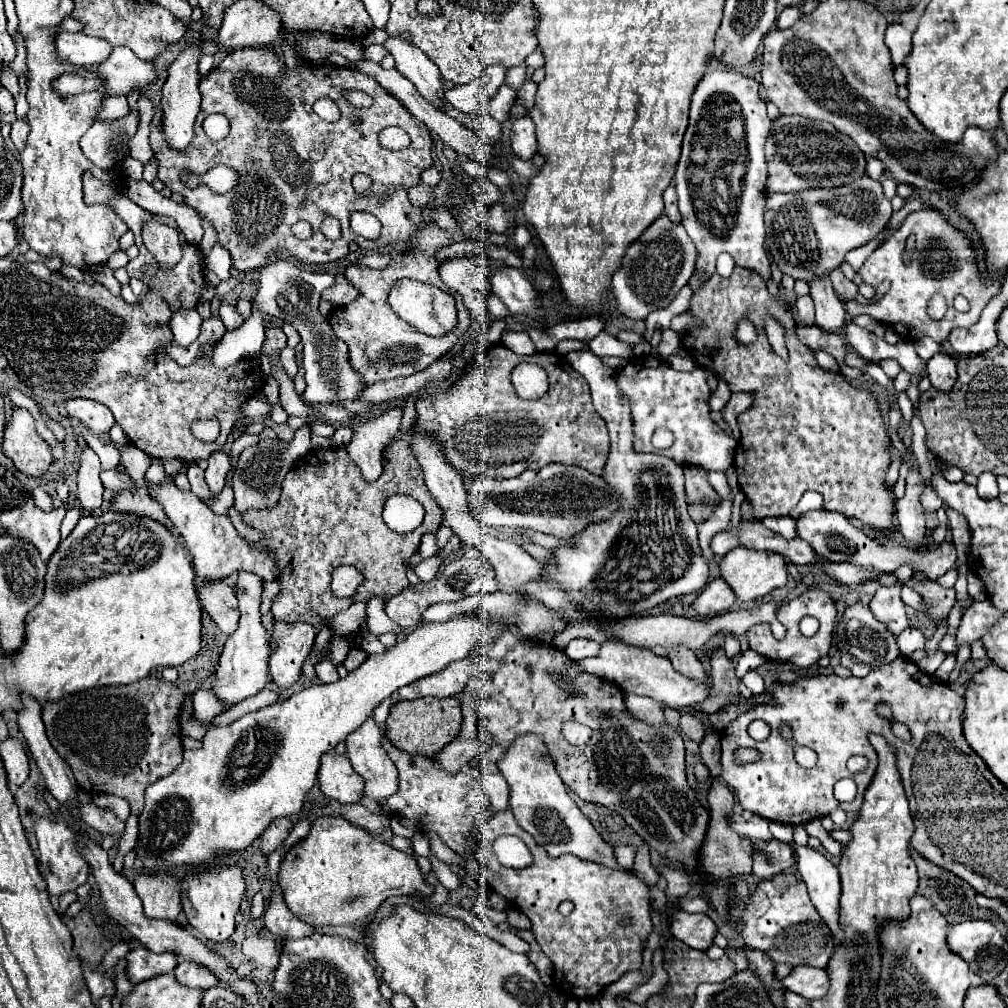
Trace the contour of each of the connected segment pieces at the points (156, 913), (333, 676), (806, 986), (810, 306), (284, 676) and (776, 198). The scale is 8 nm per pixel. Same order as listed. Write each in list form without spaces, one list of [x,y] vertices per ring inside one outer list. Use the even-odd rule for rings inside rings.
[[[170,873],[138,875],[134,889],[142,899],[146,917],[176,921],[182,911],[180,879]]]
[[[322,661],[320,665],[318,665],[318,681],[322,681],[322,683],[334,683],[334,681],[338,681],[340,677],[338,677],[338,673],[336,673],[336,665],[332,663],[332,661]]]
[[[800,965],[794,967],[792,973],[786,979],[782,979],[782,983],[788,991],[794,991],[806,999],[822,999],[828,993],[830,979],[826,969]]]
[[[810,295],[796,297],[796,315],[800,323],[814,325],[814,301]]]
[[[274,623],[270,641],[270,675],[280,689],[296,683],[302,663],[314,647],[314,639],[316,629],[310,623]]]
[[[862,177],[854,181],[854,185],[842,185],[834,189],[804,189],[796,193],[770,193],[766,199],[766,239],[782,273],[792,275],[794,279],[806,281],[808,275],[826,275],[836,269],[844,255],[856,247],[866,245],[872,241],[890,221],[892,205],[890,199],[884,195],[880,181],[870,177]]]

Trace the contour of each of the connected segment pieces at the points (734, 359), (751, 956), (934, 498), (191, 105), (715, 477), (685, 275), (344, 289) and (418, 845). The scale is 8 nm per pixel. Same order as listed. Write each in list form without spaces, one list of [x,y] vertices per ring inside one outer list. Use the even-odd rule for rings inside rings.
[[[734,267],[734,273],[732,273],[730,277],[720,277],[718,273],[714,273],[714,275],[710,277],[710,281],[708,281],[706,285],[702,285],[702,289],[694,291],[694,293],[692,293],[692,299],[690,299],[690,305],[688,305],[688,311],[690,311],[696,319],[702,321],[702,327],[694,327],[694,329],[688,329],[686,333],[682,333],[682,347],[694,357],[694,361],[696,361],[702,369],[708,369],[708,371],[712,371],[716,377],[724,379],[732,393],[740,393],[740,391],[742,391],[742,393],[750,393],[750,395],[754,397],[752,407],[738,415],[738,427],[740,427],[742,439],[740,439],[740,443],[738,443],[738,453],[736,453],[736,459],[734,459],[734,467],[736,467],[736,473],[738,473],[740,489],[742,489],[742,493],[746,495],[746,499],[750,501],[754,517],[756,517],[758,521],[762,521],[762,519],[766,519],[766,517],[786,517],[786,515],[790,513],[790,509],[794,509],[794,507],[798,505],[800,497],[802,497],[806,491],[818,491],[818,493],[824,497],[824,509],[838,511],[838,513],[846,515],[848,519],[856,519],[856,521],[860,521],[860,523],[870,523],[870,525],[876,525],[876,519],[894,519],[894,517],[896,517],[896,513],[894,513],[894,509],[892,509],[892,507],[894,507],[894,493],[892,493],[892,489],[886,489],[886,487],[884,487],[884,473],[886,473],[886,469],[890,467],[890,451],[888,451],[888,449],[892,449],[892,443],[890,443],[890,439],[888,439],[888,435],[886,435],[886,431],[884,431],[884,421],[882,421],[878,403],[874,401],[874,397],[872,397],[870,391],[860,391],[860,389],[852,387],[842,375],[838,375],[838,373],[828,373],[828,371],[824,371],[824,369],[816,363],[814,353],[812,353],[806,345],[802,345],[802,343],[798,341],[796,333],[794,333],[794,329],[796,329],[796,319],[794,319],[794,315],[790,313],[790,307],[788,307],[786,297],[784,297],[782,293],[778,293],[778,297],[772,297],[772,295],[768,293],[766,281],[762,281],[762,277],[758,277],[758,273],[754,273],[754,271],[750,271],[750,269],[744,269],[744,267]],[[768,313],[770,313],[772,317],[776,317],[778,321],[782,321],[782,325],[786,327],[786,337],[788,337],[788,339],[786,339],[786,347],[788,347],[788,357],[786,357],[786,359],[778,357],[778,355],[772,351],[772,347],[770,347],[770,343],[768,343],[768,339],[766,339],[766,335],[764,335],[762,321],[764,321],[764,315],[768,315]],[[744,317],[746,317],[748,321],[752,321],[752,325],[756,327],[756,333],[758,333],[758,339],[756,339],[754,343],[748,343],[748,345],[746,345],[746,343],[740,343],[738,337],[736,337],[738,321],[744,319]]]
[[[744,949],[744,955],[746,955],[746,961],[754,967],[754,973],[770,987],[770,983],[774,981],[774,961],[770,961],[768,953],[760,953],[760,951],[754,951],[754,949]]]
[[[926,481],[926,489],[924,489],[920,501],[922,501],[922,505],[924,505],[926,511],[938,511],[938,509],[944,505],[944,501],[932,491],[932,487],[930,487],[928,481]]]
[[[202,41],[188,45],[178,57],[176,61],[168,67],[168,79],[162,87],[162,111],[164,111],[164,119],[162,119],[162,129],[166,133],[166,143],[178,151],[184,151],[186,145],[192,141],[194,137],[194,119],[200,111],[200,91],[198,91],[198,83],[200,83],[200,73],[198,73],[198,61],[202,57]]]
[[[708,472],[708,482],[723,499],[729,498],[732,490],[728,485],[725,472]]]
[[[660,215],[642,237],[630,243],[612,277],[616,311],[628,319],[646,319],[652,311],[666,309],[692,277],[696,259],[698,251],[694,249],[686,229],[680,223],[674,225],[666,215]]]
[[[338,275],[336,281],[334,281],[334,285],[328,287],[322,293],[322,299],[330,301],[332,305],[348,305],[350,301],[358,299],[358,295],[360,295],[360,291],[354,285],[350,285],[344,275]]]
[[[418,831],[414,837],[412,837],[412,847],[416,851],[416,855],[420,857],[432,857],[432,851],[430,851],[430,839],[426,833]]]

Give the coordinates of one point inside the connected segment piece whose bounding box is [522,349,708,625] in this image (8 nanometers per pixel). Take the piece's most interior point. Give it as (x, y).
(648, 552)

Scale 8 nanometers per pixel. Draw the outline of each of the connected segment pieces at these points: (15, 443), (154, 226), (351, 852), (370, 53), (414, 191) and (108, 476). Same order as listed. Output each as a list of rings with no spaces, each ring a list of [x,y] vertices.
[[[14,409],[12,425],[4,433],[2,451],[14,461],[16,469],[30,477],[44,475],[52,463],[52,449],[36,433],[34,417],[26,409]]]
[[[146,221],[142,227],[142,239],[160,269],[170,271],[182,259],[180,237],[174,227],[158,221]]]
[[[336,817],[316,819],[310,835],[286,853],[278,871],[278,885],[282,887],[288,909],[310,925],[362,923],[394,895],[414,895],[420,891],[430,897],[434,893],[434,887],[424,881],[412,855],[398,851],[350,821]]]
[[[368,45],[368,47],[364,47],[364,53],[366,53],[366,57],[368,57],[370,61],[380,63],[380,61],[388,55],[388,49],[382,47],[382,45]]]
[[[418,183],[418,185],[414,185],[412,189],[408,189],[410,201],[412,201],[414,205],[420,205],[422,209],[424,209],[426,203],[430,201],[430,195],[432,195],[432,193],[434,193],[434,189],[428,187],[428,185],[424,185],[424,183]]]
[[[118,467],[102,471],[102,483],[110,491],[130,491],[130,489],[136,489],[136,481],[126,471],[120,471]]]

